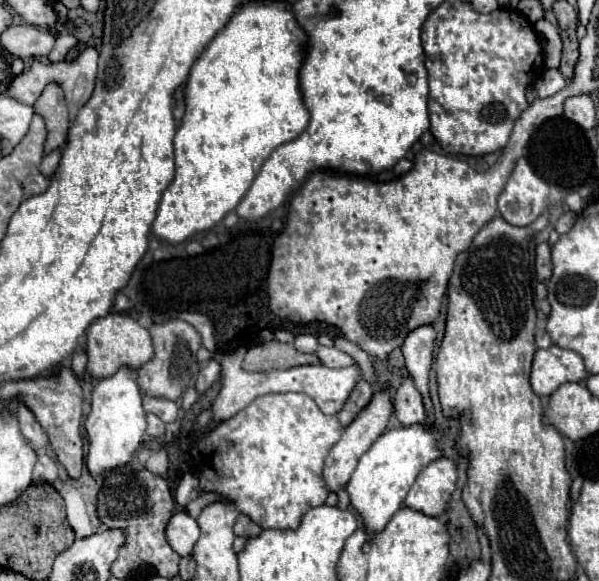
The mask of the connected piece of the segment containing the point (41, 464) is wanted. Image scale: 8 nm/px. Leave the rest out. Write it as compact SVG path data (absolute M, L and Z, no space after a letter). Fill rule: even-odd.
M46 453L38 455L34 475L32 475L32 483L36 483L36 479L44 479L44 483L52 483L52 485L58 479L58 465L54 461L50 461L50 457Z

